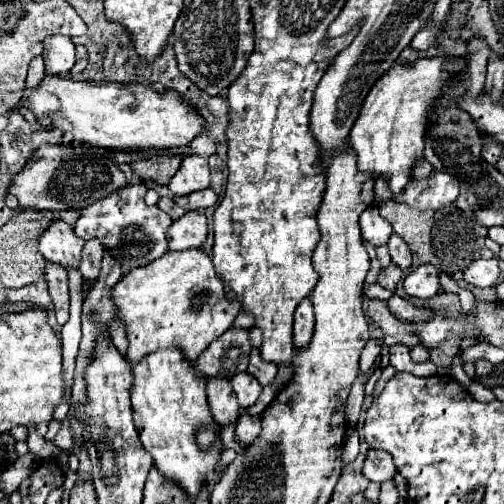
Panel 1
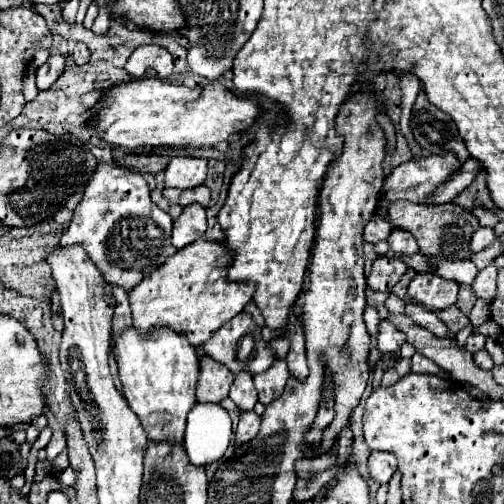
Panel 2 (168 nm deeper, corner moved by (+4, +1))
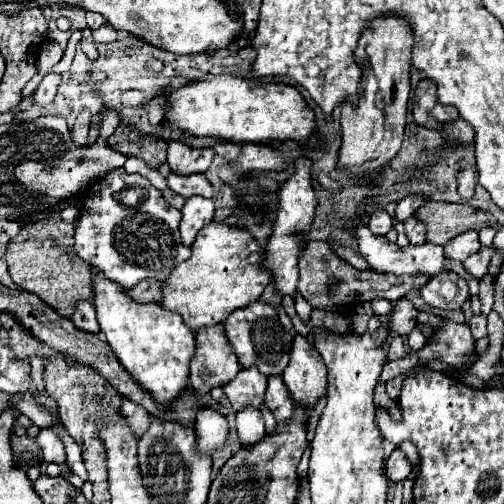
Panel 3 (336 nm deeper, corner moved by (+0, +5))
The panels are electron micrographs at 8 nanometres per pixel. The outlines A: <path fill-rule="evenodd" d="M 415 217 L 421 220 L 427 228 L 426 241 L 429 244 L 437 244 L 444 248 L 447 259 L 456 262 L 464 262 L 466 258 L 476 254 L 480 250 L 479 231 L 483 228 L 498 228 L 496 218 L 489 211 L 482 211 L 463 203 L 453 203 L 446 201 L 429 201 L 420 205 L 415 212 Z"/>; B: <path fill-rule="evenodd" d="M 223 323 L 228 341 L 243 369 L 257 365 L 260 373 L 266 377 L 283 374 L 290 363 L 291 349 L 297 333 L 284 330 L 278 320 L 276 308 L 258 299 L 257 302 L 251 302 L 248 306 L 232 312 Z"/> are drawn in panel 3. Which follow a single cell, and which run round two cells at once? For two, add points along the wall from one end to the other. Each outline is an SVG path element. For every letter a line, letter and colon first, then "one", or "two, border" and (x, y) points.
A: two, border (478, 231), (476, 229), (464, 231), (442, 246)
B: one

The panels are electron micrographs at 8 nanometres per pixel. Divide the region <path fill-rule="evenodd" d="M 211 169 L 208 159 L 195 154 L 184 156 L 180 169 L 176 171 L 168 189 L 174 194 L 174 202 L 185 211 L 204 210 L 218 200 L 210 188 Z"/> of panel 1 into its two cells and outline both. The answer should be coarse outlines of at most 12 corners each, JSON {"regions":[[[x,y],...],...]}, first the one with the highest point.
{"regions":[[[184,156],[167,186],[174,196],[210,187],[208,159]],[[204,188],[188,195],[175,196],[174,202],[185,211],[204,210],[218,200]]]}

